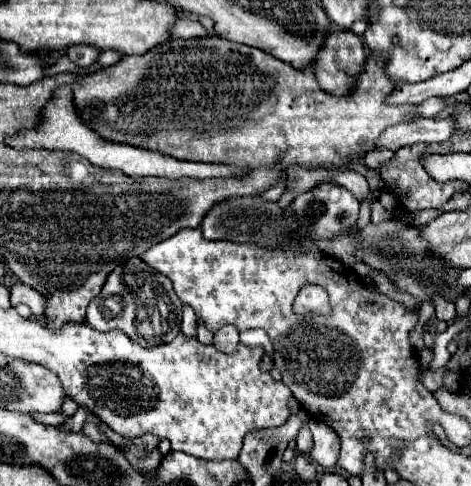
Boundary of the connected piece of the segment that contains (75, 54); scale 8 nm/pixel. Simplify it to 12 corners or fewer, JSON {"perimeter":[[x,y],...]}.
{"perimeter":[[70,47],[66,55],[78,67],[96,63],[94,47]]}

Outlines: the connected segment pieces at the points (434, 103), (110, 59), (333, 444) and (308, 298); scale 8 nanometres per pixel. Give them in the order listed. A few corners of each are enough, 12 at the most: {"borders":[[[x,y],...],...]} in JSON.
{"borders":[[[426,99],[418,117],[436,117],[448,105],[446,99]],[[104,51],[98,55],[98,67],[106,69],[120,61],[116,51]],[[316,419],[308,423],[314,449],[312,459],[332,469],[338,459],[340,439]],[[306,283],[294,299],[294,313],[328,315],[330,297]]]}

